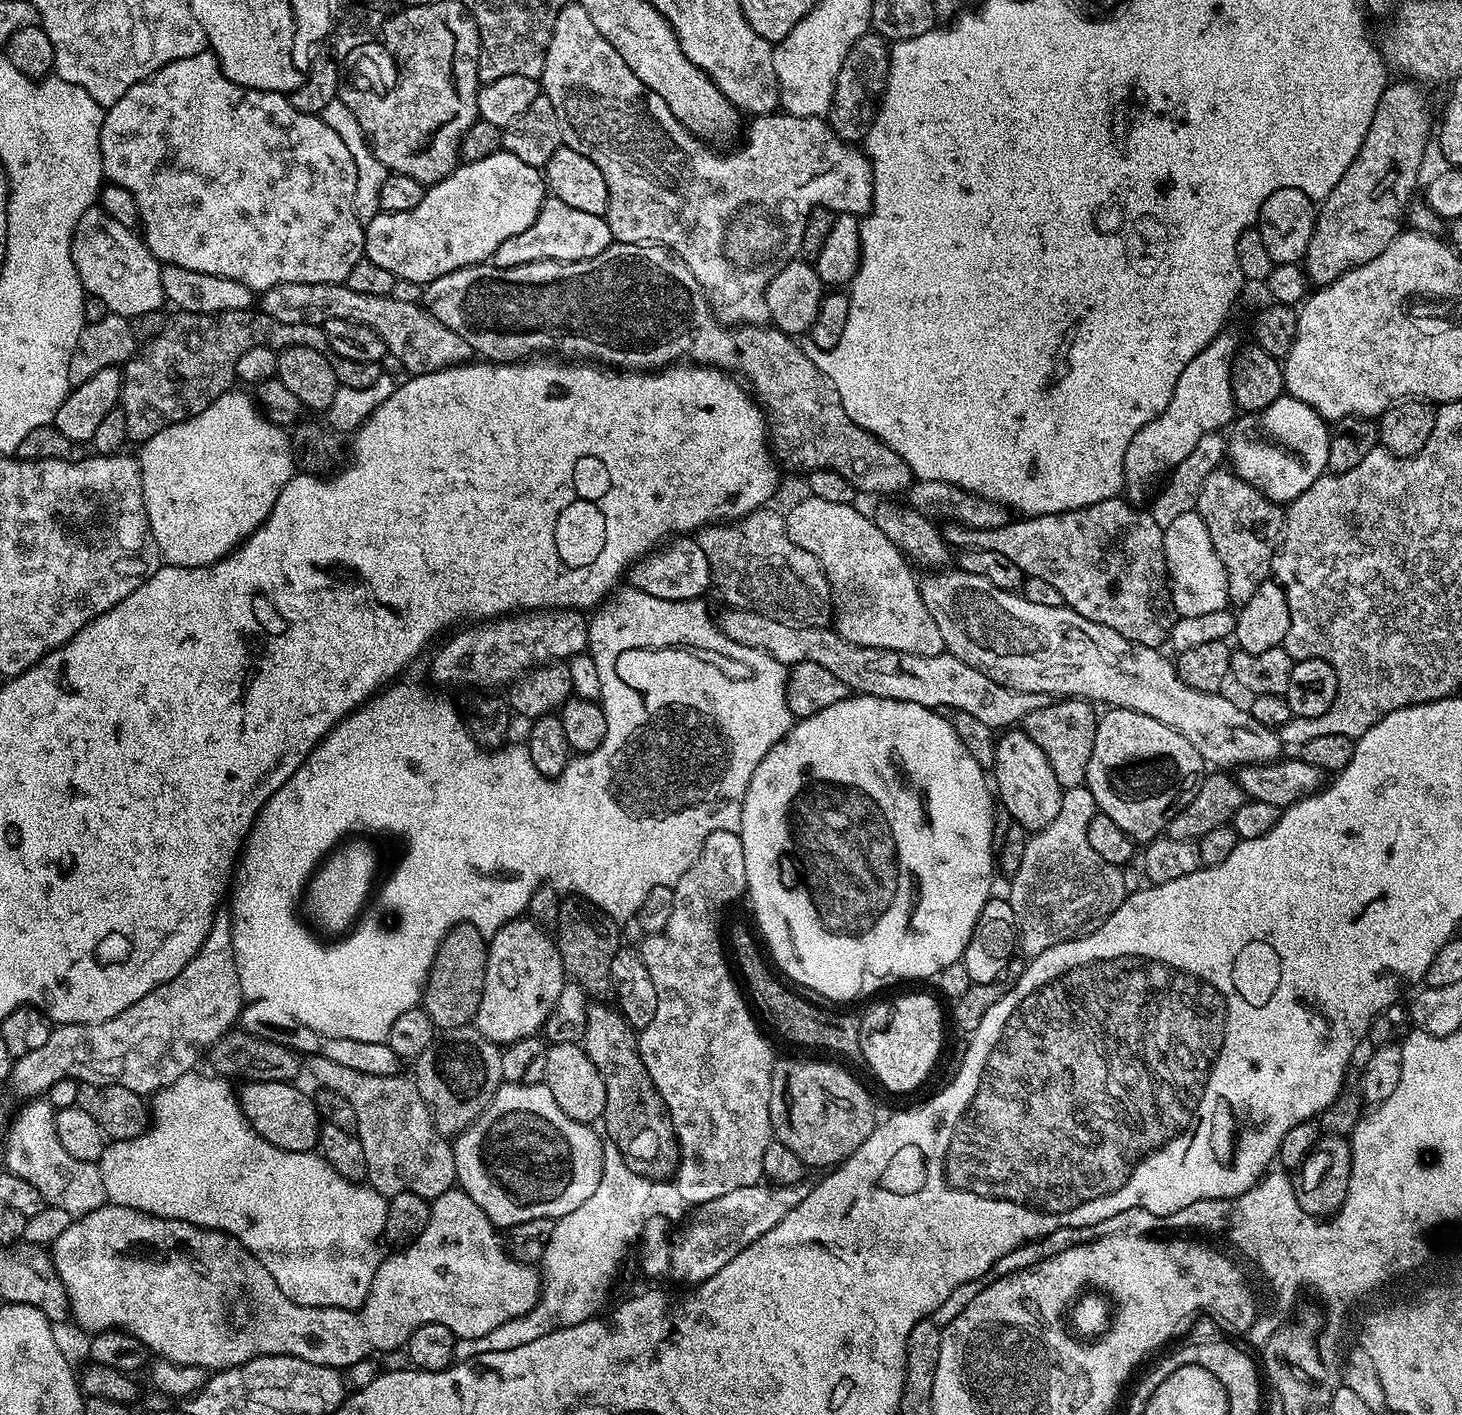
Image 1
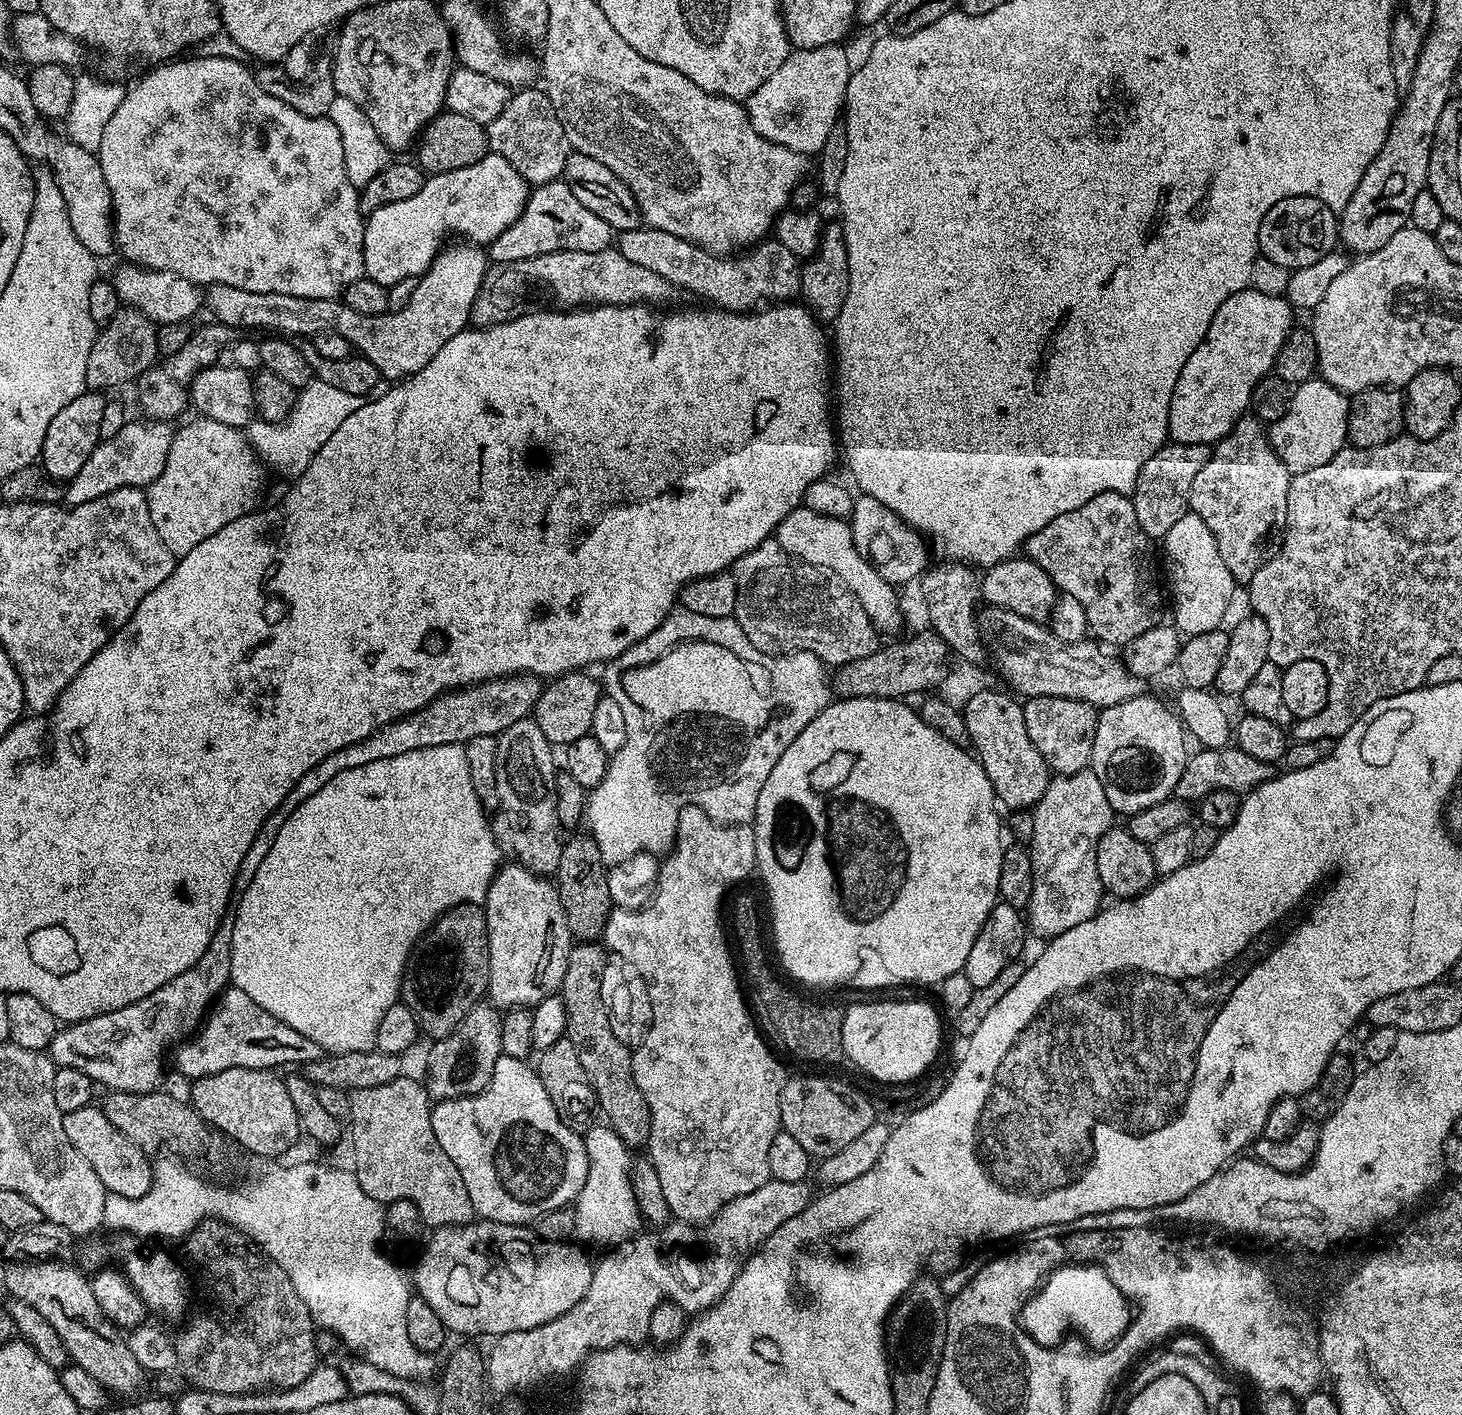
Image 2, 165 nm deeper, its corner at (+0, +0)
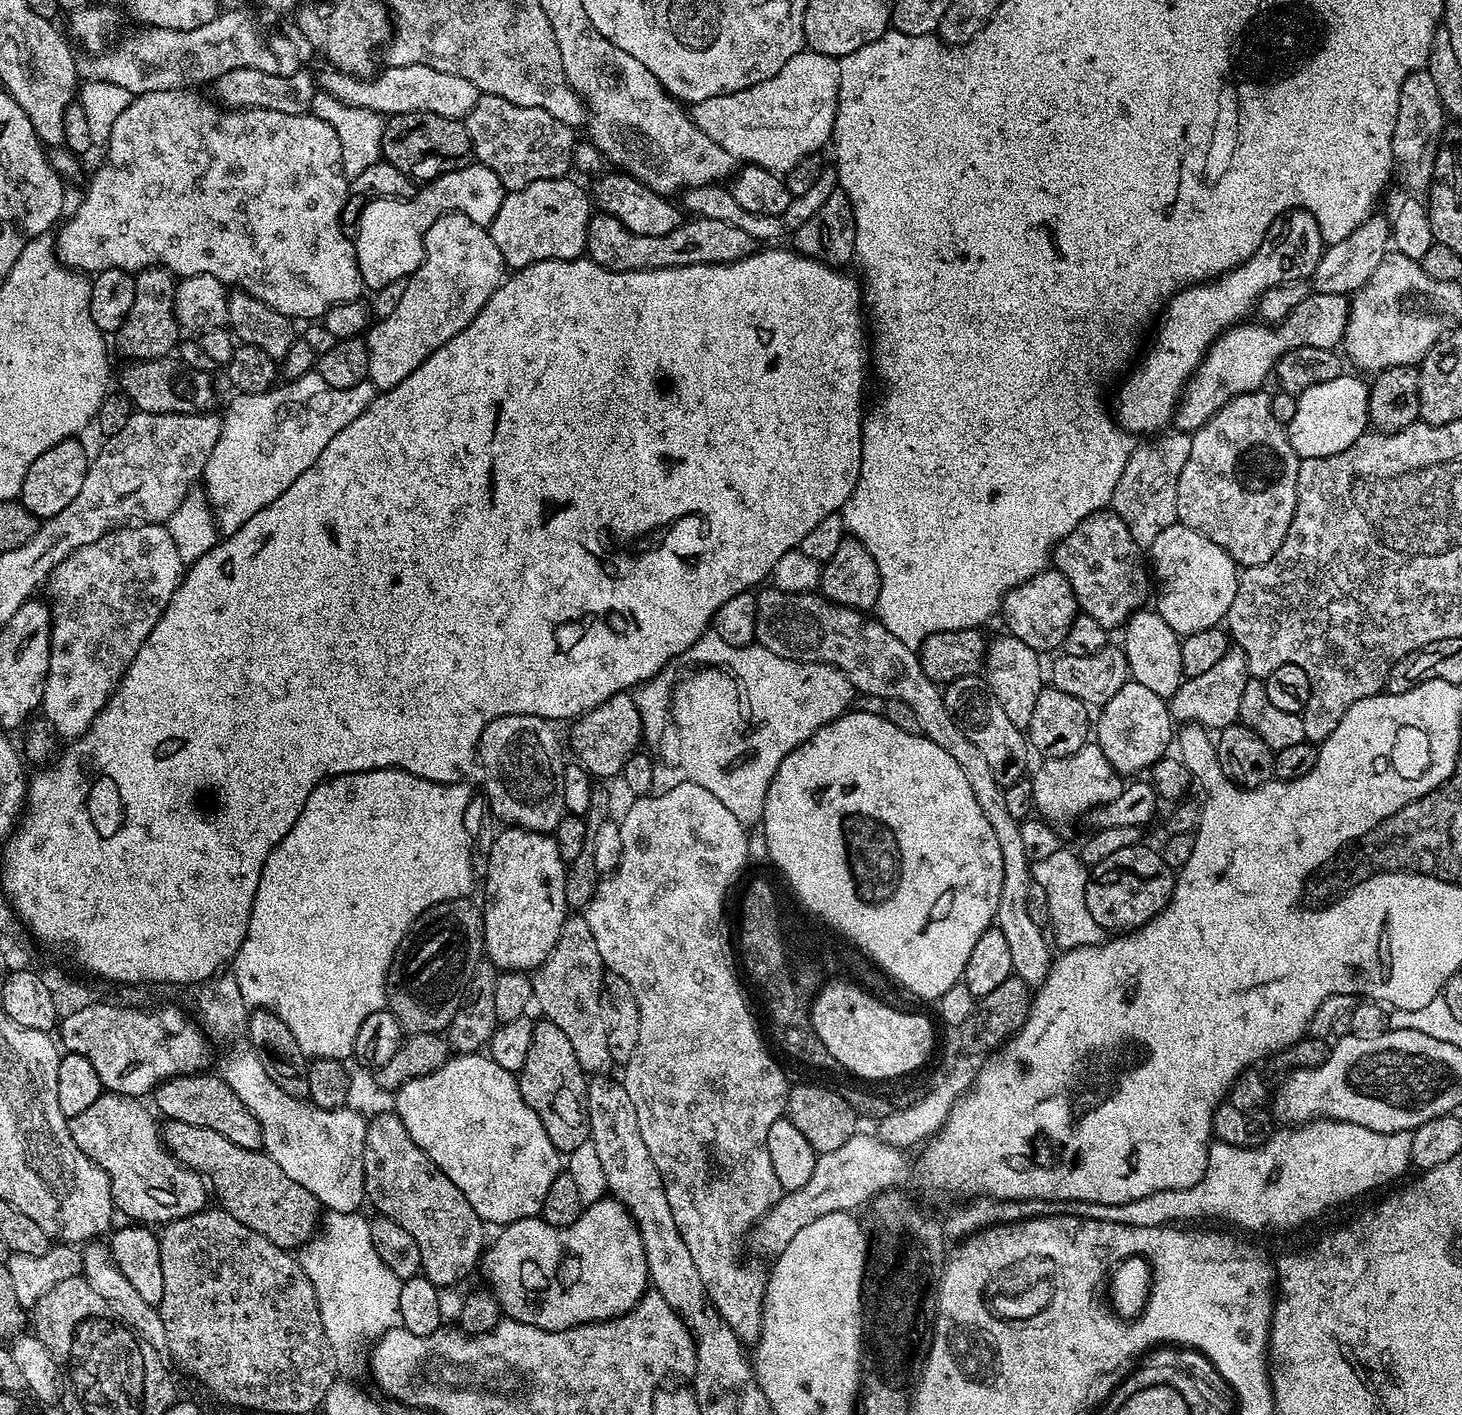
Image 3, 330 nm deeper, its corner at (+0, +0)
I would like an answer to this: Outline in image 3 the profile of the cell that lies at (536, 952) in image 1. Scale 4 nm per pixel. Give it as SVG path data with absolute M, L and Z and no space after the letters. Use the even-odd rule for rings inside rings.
M505 827L492 843L488 869L482 873L482 880L485 900L482 904L484 950L487 959L500 970L531 973L550 954L554 942L558 942L562 922L570 912L566 902L566 863L559 856L555 835L531 832L525 828Z

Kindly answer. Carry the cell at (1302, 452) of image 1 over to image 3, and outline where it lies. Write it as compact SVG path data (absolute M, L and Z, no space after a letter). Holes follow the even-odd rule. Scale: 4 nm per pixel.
M1341 374L1338 378L1330 378L1330 382L1318 382L1318 386L1310 386L1310 390L1299 393L1296 396L1294 418L1290 418L1290 422L1286 427L1288 437L1290 438L1290 446L1294 446L1296 455L1301 460L1305 460L1306 458L1326 458L1330 454L1342 454L1342 450L1354 446L1354 442L1358 442L1358 438L1369 431L1369 385L1367 383L1363 384L1359 380L1361 377L1359 375L1356 376Z

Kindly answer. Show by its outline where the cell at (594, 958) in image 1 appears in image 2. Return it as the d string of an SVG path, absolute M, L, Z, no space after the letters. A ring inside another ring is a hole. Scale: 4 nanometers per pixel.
M591 835L565 839L562 858L558 862L558 871L554 877L556 889L560 892L562 910L573 937L580 942L596 942L604 935L608 916L612 913L609 887L607 885L606 865L600 854L600 847Z

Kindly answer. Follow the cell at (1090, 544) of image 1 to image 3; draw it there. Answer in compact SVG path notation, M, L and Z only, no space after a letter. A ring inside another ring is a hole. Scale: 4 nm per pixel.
M1111 510L1095 512L1066 538L1056 543L1051 563L1068 581L1076 595L1079 611L1094 618L1098 626L1109 630L1123 629L1136 612L1150 600L1150 564L1145 549L1134 542L1134 534Z

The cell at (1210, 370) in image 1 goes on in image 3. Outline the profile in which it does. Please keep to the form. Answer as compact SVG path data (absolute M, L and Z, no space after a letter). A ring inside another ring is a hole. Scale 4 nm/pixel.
M1313 291L1280 324L1267 322L1241 322L1233 324L1220 333L1208 353L1202 357L1199 366L1188 380L1188 385L1180 394L1180 403L1176 405L1174 424L1181 432L1194 433L1207 422L1211 416L1218 414L1230 398L1238 394L1259 392L1264 383L1273 375L1276 361L1298 346L1318 346L1335 349L1343 341L1346 322L1348 321L1347 295L1324 294Z

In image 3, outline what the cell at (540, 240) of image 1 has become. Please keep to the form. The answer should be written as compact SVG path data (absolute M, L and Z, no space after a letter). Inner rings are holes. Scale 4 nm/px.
M539 180L517 192L508 192L490 225L494 246L509 269L519 270L543 260L578 260L588 247L590 196L572 181Z

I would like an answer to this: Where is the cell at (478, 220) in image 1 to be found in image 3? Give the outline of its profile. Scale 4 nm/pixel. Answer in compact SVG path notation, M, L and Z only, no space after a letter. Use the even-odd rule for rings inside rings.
M473 162L465 168L442 174L437 180L427 181L410 200L370 200L360 212L360 225L354 232L356 261L365 289L377 290L398 279L408 279L424 260L426 230L445 212L461 212L478 222L490 226L498 214L506 189L485 164Z

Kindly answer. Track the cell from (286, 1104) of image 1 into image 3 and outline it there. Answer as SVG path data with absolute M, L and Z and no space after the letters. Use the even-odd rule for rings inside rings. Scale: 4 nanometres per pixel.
M208 1075L175 1076L159 1084L154 1090L155 1111L168 1120L190 1122L190 1126L218 1130L222 1138L230 1138L230 1142L235 1142L237 1146L263 1149L262 1126L258 1126L258 1118L250 1114L250 1110L242 1104L242 1098L238 1098L238 1094L234 1094L234 1090L230 1090L230 1086L226 1086L219 1075Z

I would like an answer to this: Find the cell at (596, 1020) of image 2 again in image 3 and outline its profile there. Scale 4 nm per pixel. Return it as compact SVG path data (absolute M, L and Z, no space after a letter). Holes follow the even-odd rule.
M569 914L564 917L558 942L550 954L531 973L532 998L535 1007L540 1007L539 1015L554 1022L566 1033L566 1038L578 1058L578 1066L586 1074L604 1074L613 1067L610 1058L610 1042L606 1042L608 1021L604 1011L604 982L606 969L598 945L594 943L594 933L590 930L587 915Z

